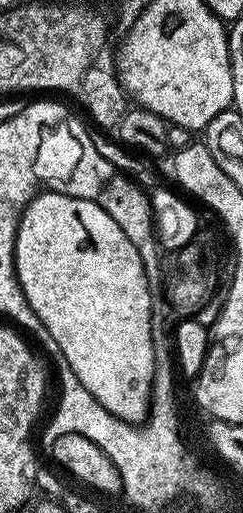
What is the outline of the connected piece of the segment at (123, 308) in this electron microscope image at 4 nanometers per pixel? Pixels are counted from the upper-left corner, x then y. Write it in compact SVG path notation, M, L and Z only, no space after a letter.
M41 192L39 196L31 197L24 208L20 225L16 231L16 277L24 291L30 310L34 310L34 314L38 314L43 326L46 326L46 330L57 342L59 349L62 350L62 354L69 362L70 370L77 375L78 382L110 414L116 415L118 419L124 419L126 423L139 425L149 415L149 405L152 402L152 381L156 379L156 355L152 341L152 285L134 242L130 242L130 238L126 238L126 234L122 234L118 222L114 222L114 218L110 218L110 214L106 214L106 210L102 210L102 206L96 200L74 198L57 192Z

